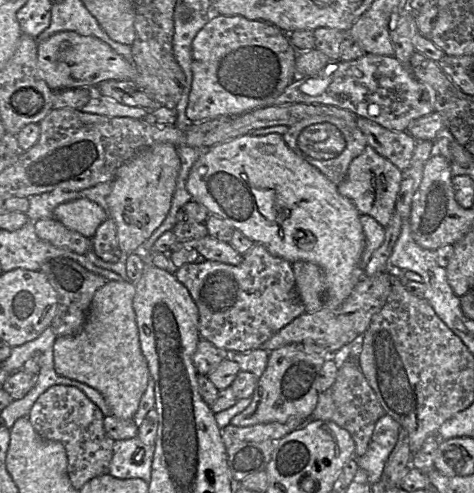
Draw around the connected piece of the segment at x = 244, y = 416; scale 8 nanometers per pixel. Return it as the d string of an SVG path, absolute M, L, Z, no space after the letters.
M293 343L269 352L265 371L258 378L250 405L230 421L235 427L253 426L272 422L311 419L318 403L316 380L327 359L325 351L316 345Z

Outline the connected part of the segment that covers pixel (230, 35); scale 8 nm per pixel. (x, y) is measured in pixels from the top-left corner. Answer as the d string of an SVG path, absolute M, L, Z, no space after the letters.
M213 16L203 26L203 28L196 34L192 41L191 46L191 70L192 70L192 82L191 89L188 95L188 103L186 107L187 119L193 123L200 123L207 120L213 120L218 118L229 118L242 115L254 111L256 109L268 107L274 104L276 98L288 87L295 79L295 60L298 55L298 51L290 43L288 35L281 31L276 26L265 23L262 21L248 20L241 16Z

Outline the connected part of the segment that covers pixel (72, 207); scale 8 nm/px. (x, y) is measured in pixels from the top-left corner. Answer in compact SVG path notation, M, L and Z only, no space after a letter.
M80 198L57 206L53 220L69 232L92 238L97 228L106 220L103 209L95 202Z

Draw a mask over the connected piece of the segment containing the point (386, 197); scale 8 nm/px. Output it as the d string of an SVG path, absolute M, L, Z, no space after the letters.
M368 145L364 152L351 162L344 180L337 187L342 196L354 203L360 215L369 215L386 228L396 212L401 180L402 171Z

